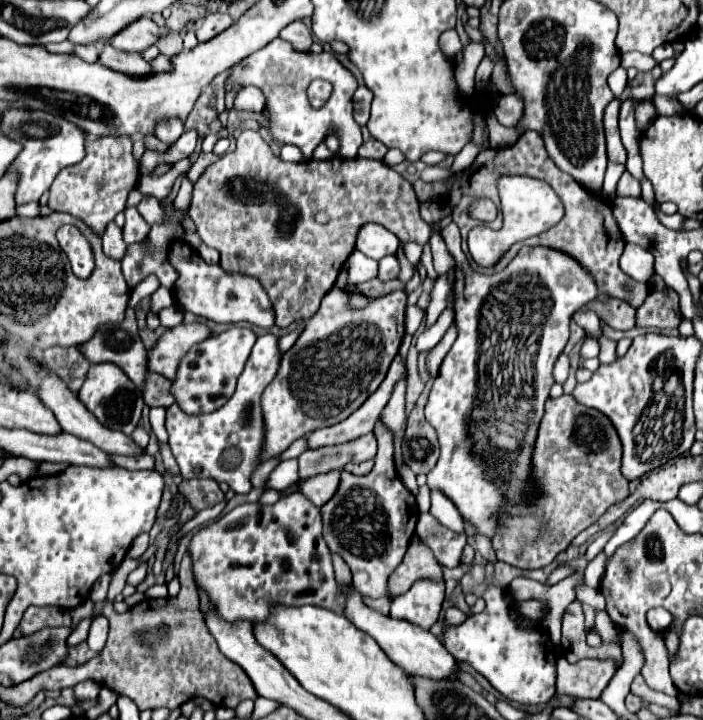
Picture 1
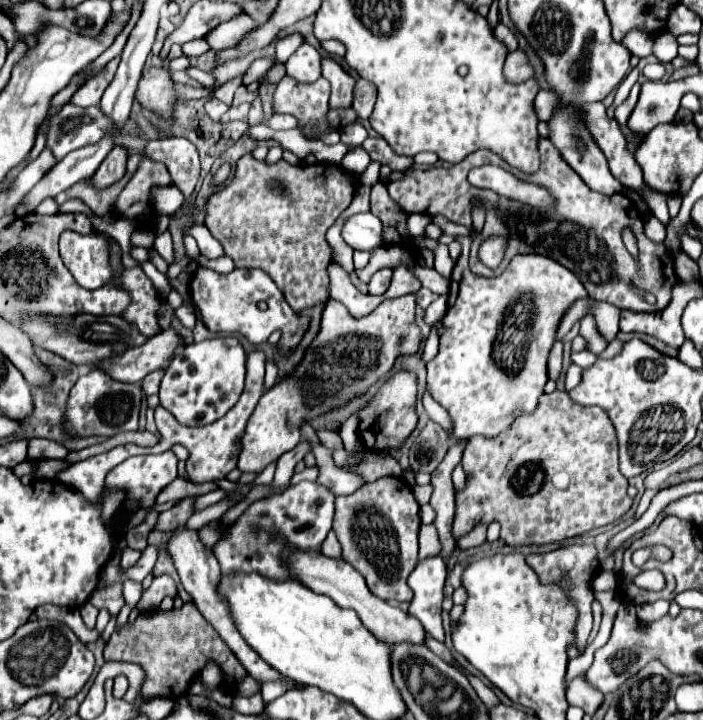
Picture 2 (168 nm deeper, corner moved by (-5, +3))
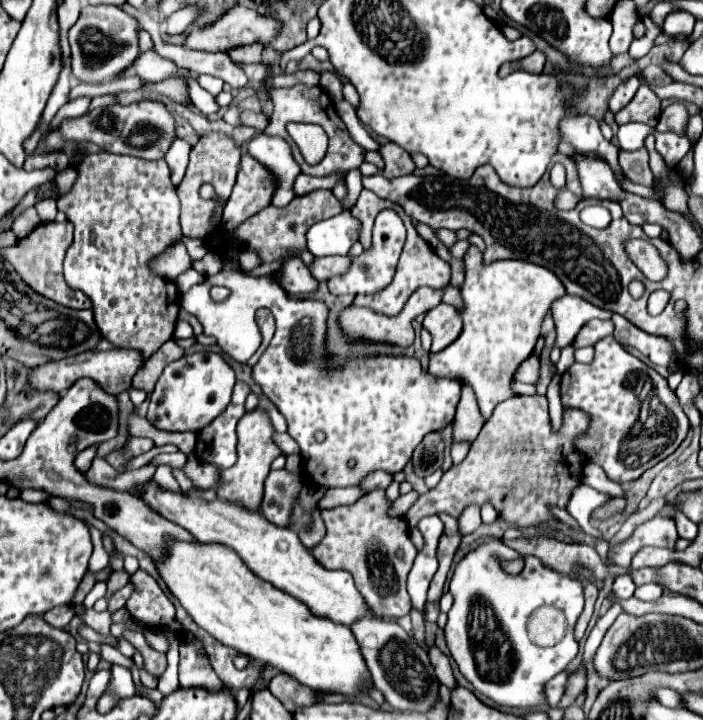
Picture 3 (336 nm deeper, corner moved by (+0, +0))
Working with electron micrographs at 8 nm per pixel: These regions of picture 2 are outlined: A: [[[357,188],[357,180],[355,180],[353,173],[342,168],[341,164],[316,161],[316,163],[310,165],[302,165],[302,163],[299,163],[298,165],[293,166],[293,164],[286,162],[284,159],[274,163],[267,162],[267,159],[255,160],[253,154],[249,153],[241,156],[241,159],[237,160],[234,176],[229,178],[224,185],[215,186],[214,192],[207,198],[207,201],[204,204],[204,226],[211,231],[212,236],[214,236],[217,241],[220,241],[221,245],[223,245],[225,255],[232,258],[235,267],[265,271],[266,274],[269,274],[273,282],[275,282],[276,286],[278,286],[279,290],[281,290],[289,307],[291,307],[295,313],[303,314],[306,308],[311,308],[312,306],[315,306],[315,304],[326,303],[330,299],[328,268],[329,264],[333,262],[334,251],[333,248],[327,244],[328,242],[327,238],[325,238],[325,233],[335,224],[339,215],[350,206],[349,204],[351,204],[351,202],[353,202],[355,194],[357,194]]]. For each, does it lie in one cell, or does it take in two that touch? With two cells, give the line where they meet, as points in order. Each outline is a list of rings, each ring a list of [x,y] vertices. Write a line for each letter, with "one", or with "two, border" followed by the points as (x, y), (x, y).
A: one

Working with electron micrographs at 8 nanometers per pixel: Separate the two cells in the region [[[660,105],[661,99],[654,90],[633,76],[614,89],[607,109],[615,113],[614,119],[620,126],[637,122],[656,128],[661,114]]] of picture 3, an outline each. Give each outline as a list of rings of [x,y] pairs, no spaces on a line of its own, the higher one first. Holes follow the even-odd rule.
[[[633,76],[626,82],[618,85],[618,87],[614,89],[610,99],[608,99],[607,109],[610,109],[612,113],[620,111],[622,107],[626,106],[627,103],[630,103],[634,98],[634,94],[636,94],[636,91],[640,88],[642,82],[642,79]]]
[[[641,83],[634,94],[634,98],[617,111],[614,115],[616,123],[620,126],[625,123],[637,122],[656,128],[659,114],[661,114],[661,99],[646,83]]]

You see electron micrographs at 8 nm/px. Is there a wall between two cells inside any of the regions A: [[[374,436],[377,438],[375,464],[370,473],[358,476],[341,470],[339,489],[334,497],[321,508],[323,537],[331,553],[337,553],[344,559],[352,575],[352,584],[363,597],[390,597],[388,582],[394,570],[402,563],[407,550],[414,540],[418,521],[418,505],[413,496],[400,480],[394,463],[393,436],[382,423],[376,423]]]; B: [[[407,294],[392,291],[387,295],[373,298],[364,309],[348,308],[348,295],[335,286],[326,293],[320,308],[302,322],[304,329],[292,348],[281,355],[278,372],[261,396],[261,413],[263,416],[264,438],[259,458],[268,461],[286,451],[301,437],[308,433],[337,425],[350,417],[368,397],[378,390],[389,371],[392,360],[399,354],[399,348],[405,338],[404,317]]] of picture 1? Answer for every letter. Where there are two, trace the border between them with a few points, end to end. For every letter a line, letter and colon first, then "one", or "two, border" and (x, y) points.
A: one
B: one

